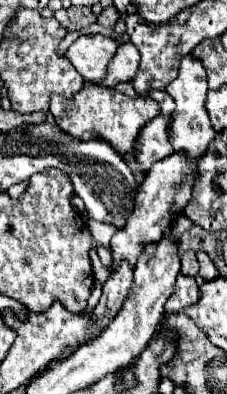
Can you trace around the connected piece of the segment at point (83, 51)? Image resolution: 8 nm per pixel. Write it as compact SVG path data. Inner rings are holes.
M83 34L69 46L69 60L89 82L101 82L107 62L115 56L117 42L103 34Z

